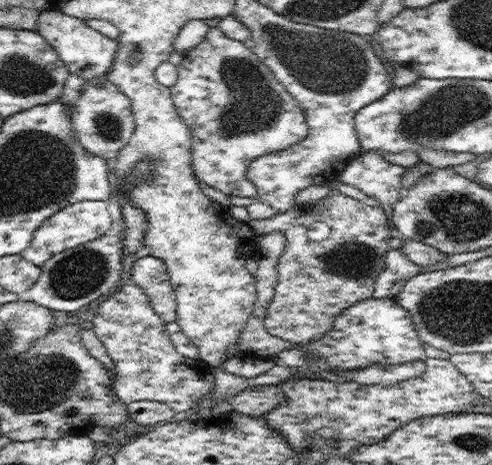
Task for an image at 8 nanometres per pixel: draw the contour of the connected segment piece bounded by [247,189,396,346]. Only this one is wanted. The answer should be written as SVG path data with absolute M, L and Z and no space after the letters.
M332 189L328 196L316 202L296 204L288 212L277 212L264 220L251 220L247 226L256 234L280 231L287 238L285 251L277 266L275 296L268 305L264 319L265 329L273 337L303 346L313 340L320 340L332 328L334 318L342 314L343 310L358 301L373 297L376 279L386 268L385 256L391 249L389 240L396 234L390 229L390 218L386 216L382 206L368 206Z

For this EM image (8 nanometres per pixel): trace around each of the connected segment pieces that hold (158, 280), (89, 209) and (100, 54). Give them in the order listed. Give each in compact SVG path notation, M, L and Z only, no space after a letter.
M152 255L138 256L130 269L130 282L141 286L156 314L167 325L177 319L177 301L164 261Z
M84 200L65 206L56 211L48 220L45 220L34 233L30 246L21 252L21 255L33 262L36 266L42 266L49 258L66 249L95 241L99 236L105 235L112 226L112 219L107 210L107 203L100 200Z
M60 11L39 12L37 23L36 31L50 47L54 48L58 58L68 66L71 74L75 74L80 80L94 80L94 78L107 80L107 74L114 64L114 56L118 52L118 40L102 36L100 32L86 26L84 20Z

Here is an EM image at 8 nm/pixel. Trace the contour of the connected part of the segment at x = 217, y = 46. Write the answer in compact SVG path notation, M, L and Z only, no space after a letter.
M217 27L209 28L205 40L183 56L177 71L178 79L169 90L177 113L190 129L191 165L195 177L228 196L255 198L255 184L247 177L248 165L259 157L291 148L308 136L301 104L280 85L250 45L227 38Z

